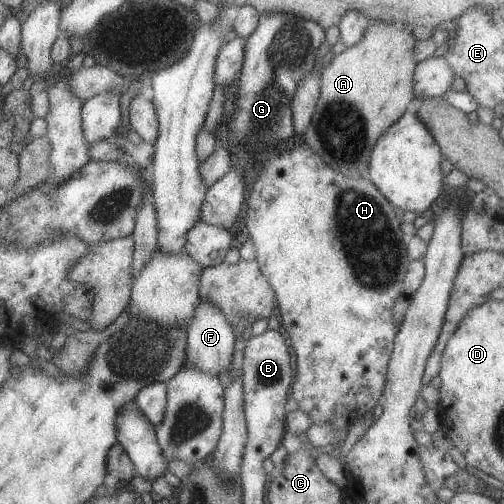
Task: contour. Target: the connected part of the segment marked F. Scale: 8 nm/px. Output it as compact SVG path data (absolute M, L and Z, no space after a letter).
M200 301L186 330L186 365L216 377L226 372L231 365L234 338L232 328L222 312L211 303Z

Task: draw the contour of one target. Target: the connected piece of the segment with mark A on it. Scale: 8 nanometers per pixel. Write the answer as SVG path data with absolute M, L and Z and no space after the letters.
M370 22L357 44L346 47L324 67L317 104L302 138L336 173L353 178L367 176L373 145L381 133L407 110L407 104L414 98L412 76L417 63L412 57L412 46L415 41L411 28L403 23Z

